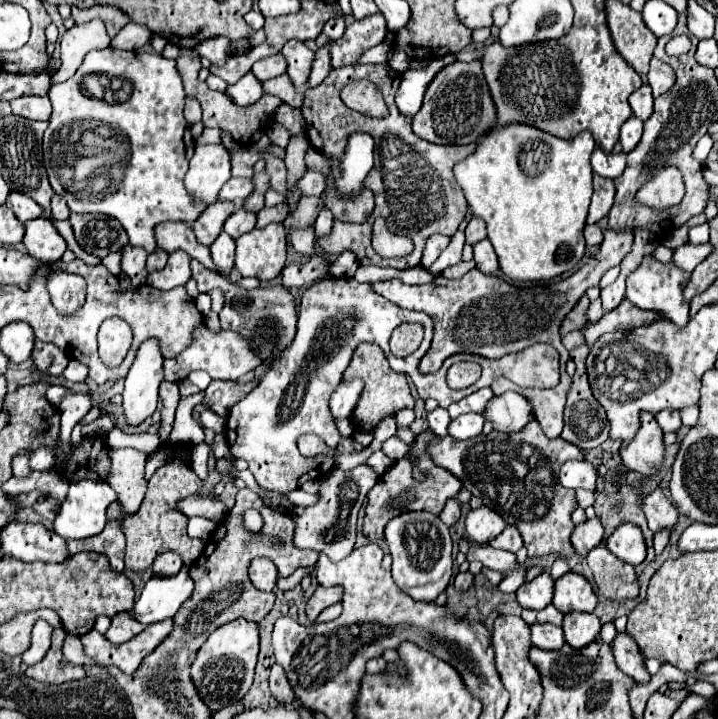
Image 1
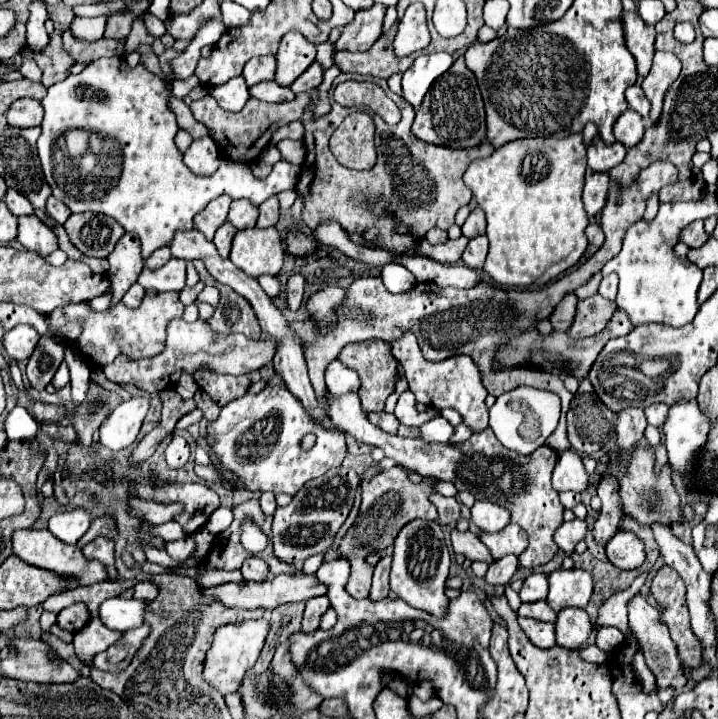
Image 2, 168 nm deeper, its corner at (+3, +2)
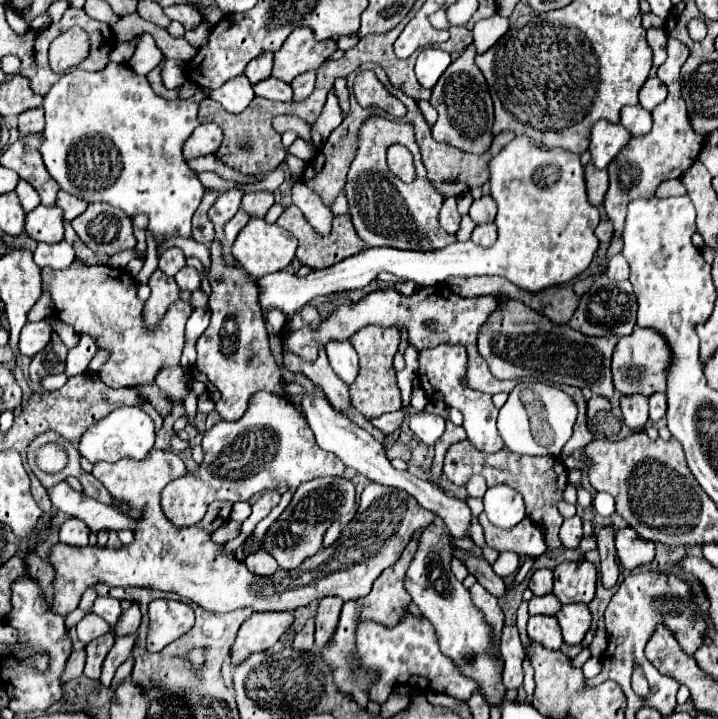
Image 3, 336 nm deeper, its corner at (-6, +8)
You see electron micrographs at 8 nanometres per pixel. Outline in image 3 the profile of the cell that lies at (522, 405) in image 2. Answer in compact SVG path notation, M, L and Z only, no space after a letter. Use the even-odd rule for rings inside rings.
M519 383L507 403L499 409L499 435L507 449L519 455L551 455L557 457L573 433L577 405L559 387L545 383Z

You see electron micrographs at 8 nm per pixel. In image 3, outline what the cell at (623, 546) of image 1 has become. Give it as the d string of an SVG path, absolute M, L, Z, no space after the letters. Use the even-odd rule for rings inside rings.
M629 527L619 529L615 533L615 549L619 563L629 571L641 565L649 565L655 557L655 545L651 541L641 539L637 531Z

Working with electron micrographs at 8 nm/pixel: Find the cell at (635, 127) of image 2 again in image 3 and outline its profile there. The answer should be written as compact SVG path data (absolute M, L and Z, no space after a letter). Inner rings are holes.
M641 105L623 107L621 109L621 125L635 137L645 135L651 129L651 113L645 111Z

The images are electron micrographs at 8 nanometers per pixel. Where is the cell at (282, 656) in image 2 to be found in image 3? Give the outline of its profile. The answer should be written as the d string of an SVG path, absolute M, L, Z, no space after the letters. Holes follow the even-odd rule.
M309 619L305 623L305 627L295 635L293 645L297 649L311 649L313 647L313 633L315 633L315 625L313 625L313 619Z

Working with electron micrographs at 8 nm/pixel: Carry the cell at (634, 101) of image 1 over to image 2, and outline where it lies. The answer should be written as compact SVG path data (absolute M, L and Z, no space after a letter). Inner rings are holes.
M638 83L626 89L626 101L628 101L630 109L634 109L636 113L640 113L644 119L648 117L648 113L650 113L650 101L646 99L646 95L644 95L644 91L642 91L642 87Z

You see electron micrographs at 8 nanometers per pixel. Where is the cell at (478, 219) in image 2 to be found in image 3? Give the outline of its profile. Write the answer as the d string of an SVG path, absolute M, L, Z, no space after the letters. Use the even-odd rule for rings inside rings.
M483 195L481 199L473 201L473 205L469 209L469 217L475 223L489 223L489 221L493 221L495 213L497 213L497 205L495 205L491 195Z

